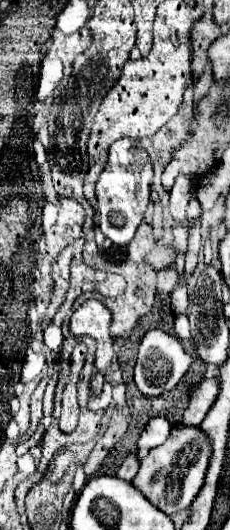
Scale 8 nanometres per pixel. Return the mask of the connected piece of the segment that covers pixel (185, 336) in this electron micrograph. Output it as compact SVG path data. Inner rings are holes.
M180 314L174 320L174 332L182 342L190 342L190 326L188 326L188 316Z

